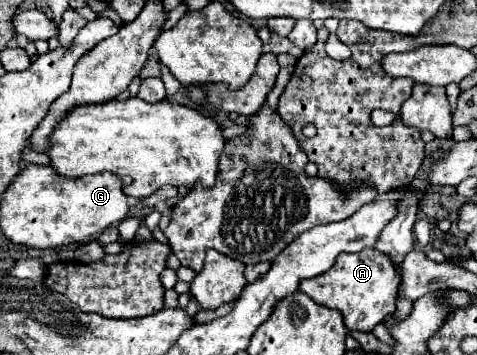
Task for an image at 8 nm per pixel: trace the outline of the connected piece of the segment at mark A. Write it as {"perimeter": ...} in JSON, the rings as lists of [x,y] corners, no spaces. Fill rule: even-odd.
{"perimeter":[[[363,249],[359,253],[339,255],[329,271],[311,279],[303,279],[299,291],[307,293],[315,303],[323,307],[341,311],[349,331],[371,331],[377,323],[395,313],[397,287],[399,273],[391,257],[377,249]]]}

